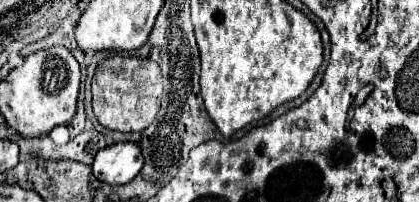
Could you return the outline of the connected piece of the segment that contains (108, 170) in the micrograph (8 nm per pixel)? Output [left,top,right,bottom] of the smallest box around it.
[93,143,143,185]

